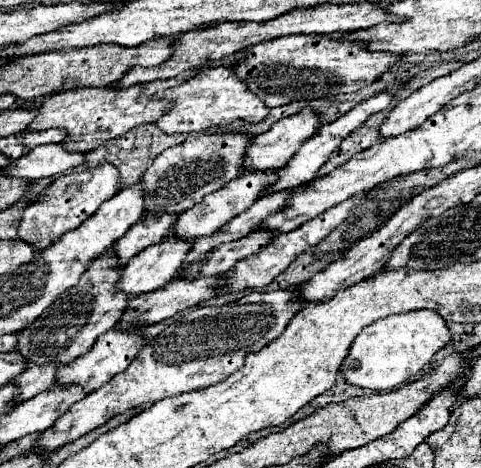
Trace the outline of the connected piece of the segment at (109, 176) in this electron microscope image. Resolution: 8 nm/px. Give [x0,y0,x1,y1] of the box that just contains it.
[18,163,118,251]

